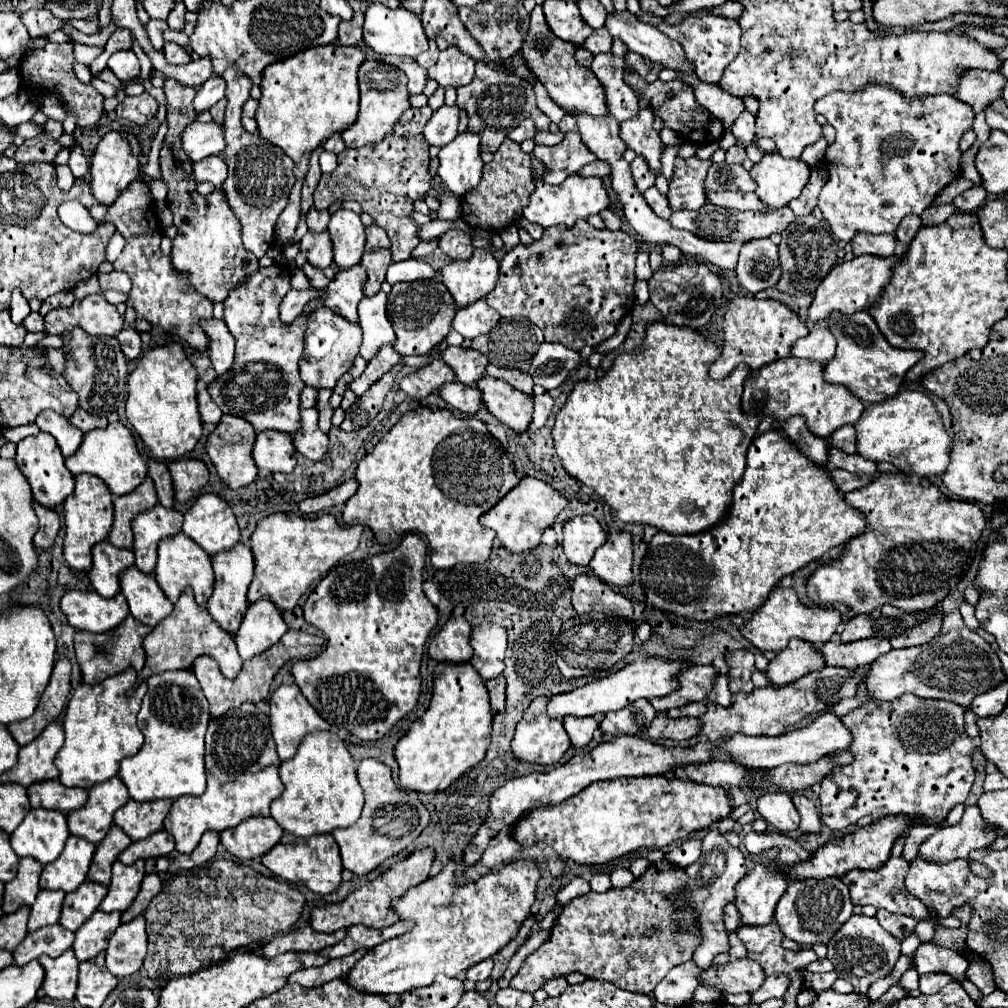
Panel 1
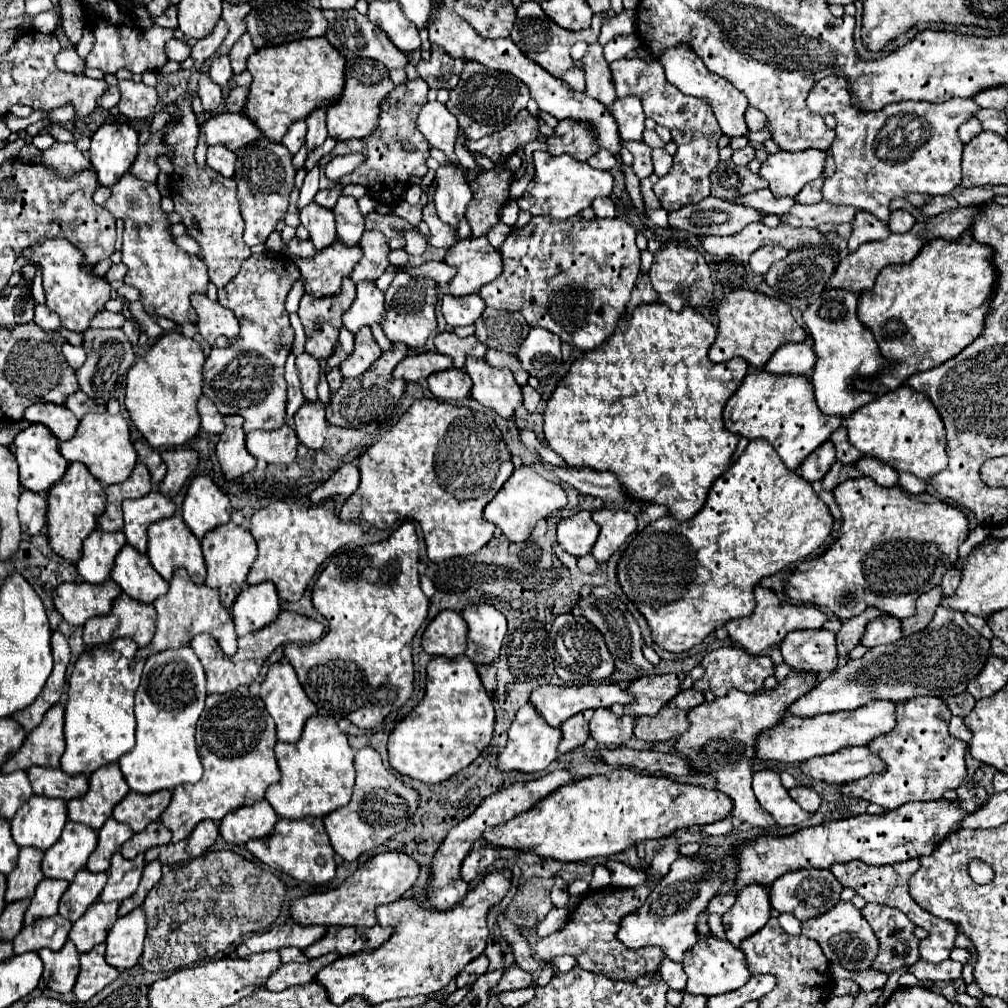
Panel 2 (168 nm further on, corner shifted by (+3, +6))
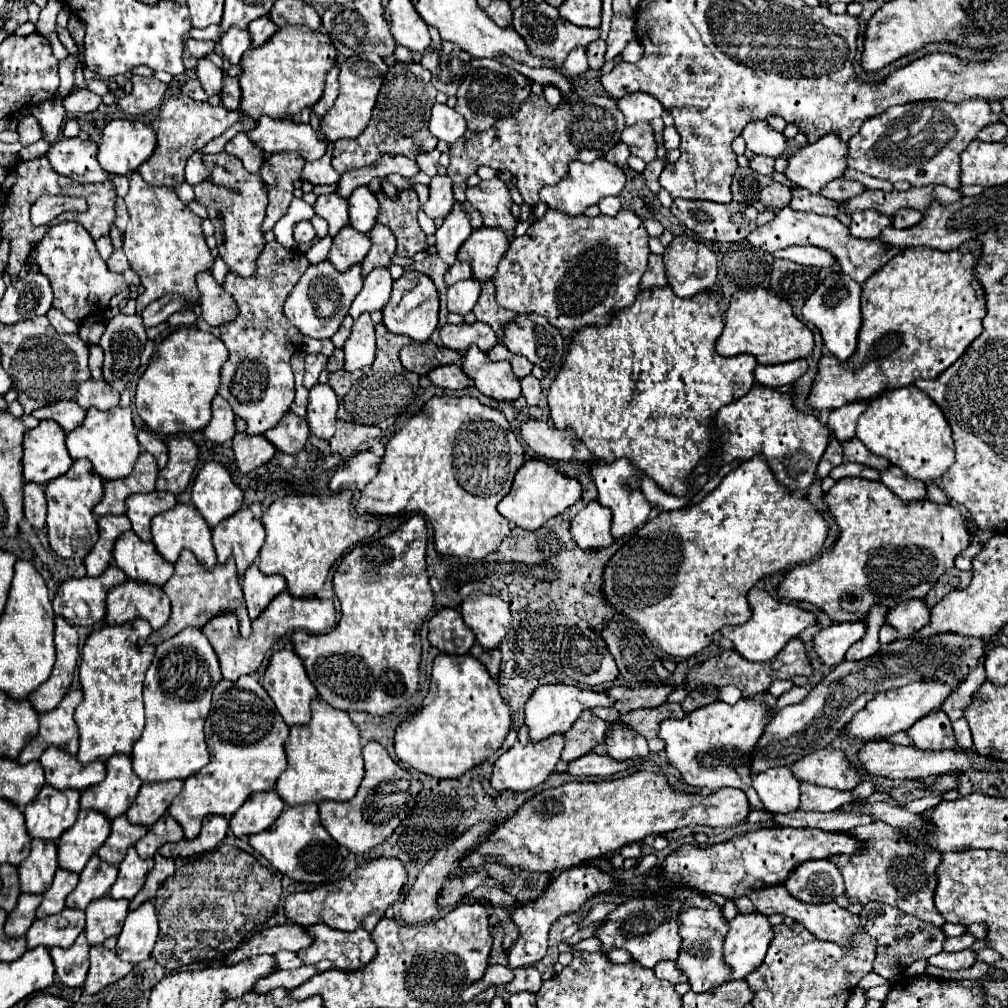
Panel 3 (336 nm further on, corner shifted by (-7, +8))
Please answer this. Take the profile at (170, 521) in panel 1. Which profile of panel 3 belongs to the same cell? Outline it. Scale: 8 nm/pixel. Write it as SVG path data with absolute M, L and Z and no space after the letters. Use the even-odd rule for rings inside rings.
M156 491L156 493L146 493L146 495L132 495L126 501L126 517L132 521L134 533L142 541L150 541L150 521L168 509L176 505L176 497L172 493Z

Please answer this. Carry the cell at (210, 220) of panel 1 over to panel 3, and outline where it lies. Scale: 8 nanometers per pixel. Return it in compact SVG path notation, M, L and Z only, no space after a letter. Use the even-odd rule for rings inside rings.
M228 153L204 155L202 163L210 171L210 175L202 183L194 185L196 201L206 207L208 219L216 227L218 251L228 265L228 271L240 277L250 277L256 271L256 259L264 249L264 237L260 231L268 203L264 183L260 175L248 173L242 163Z

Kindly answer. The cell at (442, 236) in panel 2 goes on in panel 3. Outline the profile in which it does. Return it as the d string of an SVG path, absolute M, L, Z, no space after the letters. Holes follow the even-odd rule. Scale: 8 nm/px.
M436 175L430 181L430 199L422 207L424 213L428 217L432 217L432 219L446 217L448 211L452 209L452 205L454 205L454 197L452 197L452 181L450 181L450 177Z

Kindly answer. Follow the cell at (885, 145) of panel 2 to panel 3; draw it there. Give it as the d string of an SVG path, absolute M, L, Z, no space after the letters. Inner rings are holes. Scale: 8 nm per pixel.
M966 99L960 103L914 101L892 107L862 123L860 131L848 141L846 165L890 183L910 181L914 187L946 185L958 189L960 153L984 125L996 121L1000 121L1000 117L984 99Z

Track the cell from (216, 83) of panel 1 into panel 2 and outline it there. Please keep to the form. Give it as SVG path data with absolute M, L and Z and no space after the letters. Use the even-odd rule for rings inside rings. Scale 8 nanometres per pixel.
M218 55L218 57L214 57L212 67L210 67L210 79L214 79L214 83L218 83L218 85L224 87L224 85L230 83L230 77L232 77L230 57L228 57L228 55Z

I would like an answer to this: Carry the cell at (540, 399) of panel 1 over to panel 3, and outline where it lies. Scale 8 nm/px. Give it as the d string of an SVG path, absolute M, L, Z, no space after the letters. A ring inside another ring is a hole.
M528 375L528 377L520 379L520 383L522 383L522 395L526 397L528 405L530 405L530 407L538 405L538 401L540 401L540 395L542 395L540 381L538 381L534 375Z

